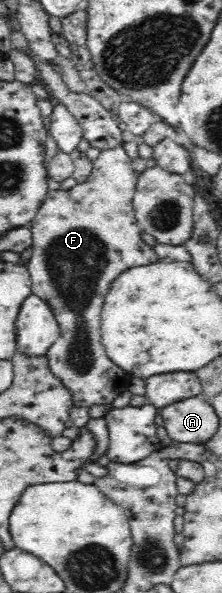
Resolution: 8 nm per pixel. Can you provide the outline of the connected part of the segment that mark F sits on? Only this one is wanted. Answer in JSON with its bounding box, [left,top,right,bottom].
[26,141,161,408]

